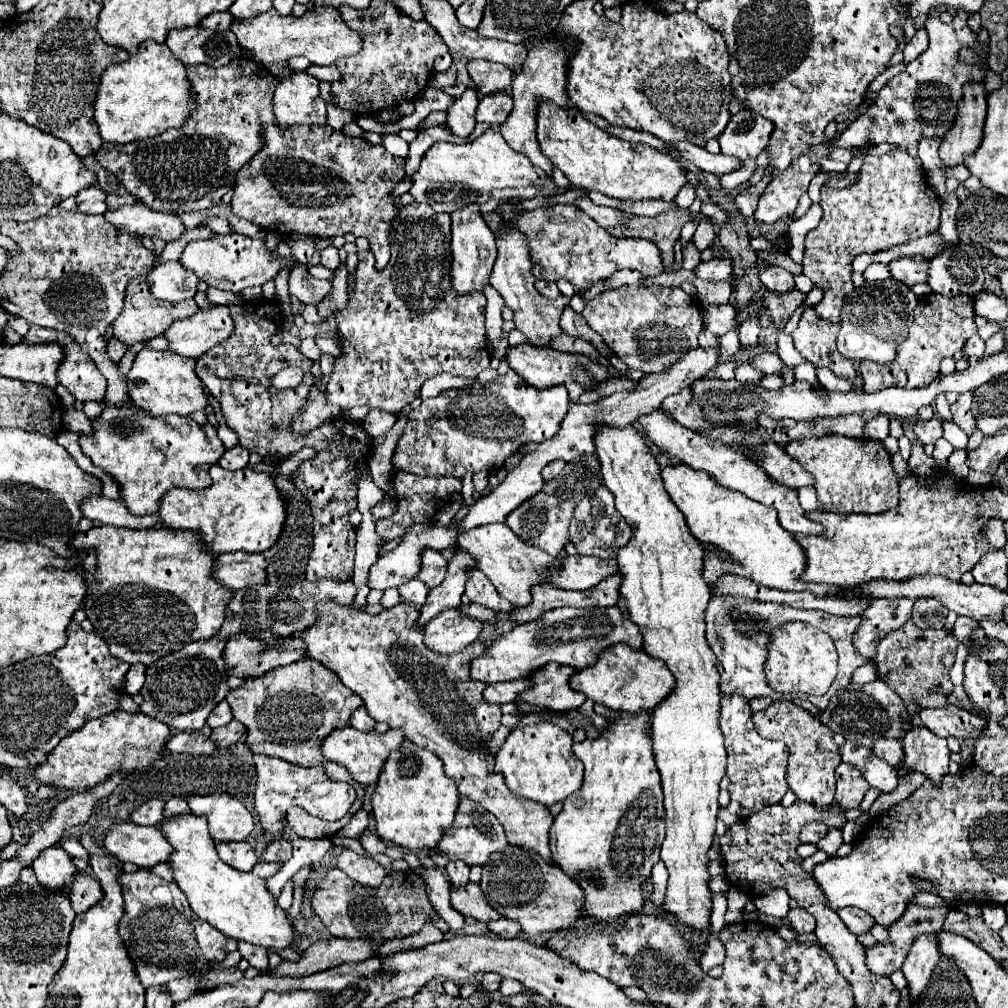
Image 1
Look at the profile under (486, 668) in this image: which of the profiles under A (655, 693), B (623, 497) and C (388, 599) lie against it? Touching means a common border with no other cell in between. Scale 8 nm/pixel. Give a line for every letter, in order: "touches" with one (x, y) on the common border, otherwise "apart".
A: touches (606, 647)
B: touches (639, 630)
C: apart

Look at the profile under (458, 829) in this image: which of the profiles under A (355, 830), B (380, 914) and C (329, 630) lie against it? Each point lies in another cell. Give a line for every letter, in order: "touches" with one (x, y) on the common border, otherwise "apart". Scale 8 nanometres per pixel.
A: apart
B: apart
C: touches (491, 813)

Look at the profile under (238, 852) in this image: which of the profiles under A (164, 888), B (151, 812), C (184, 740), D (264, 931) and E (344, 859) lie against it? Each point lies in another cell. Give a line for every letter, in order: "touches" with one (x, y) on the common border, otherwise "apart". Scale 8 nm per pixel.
A: apart
B: apart
C: apart
D: touches (227, 863)
E: apart

